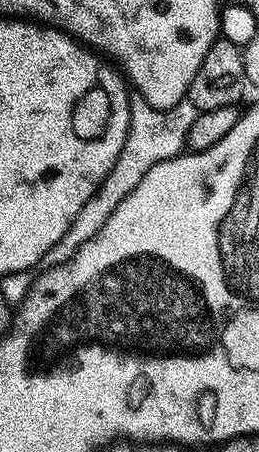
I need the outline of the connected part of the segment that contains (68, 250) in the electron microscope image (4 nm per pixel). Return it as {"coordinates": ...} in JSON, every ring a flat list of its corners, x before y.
{"coordinates":[[130,90,129,128,123,141,123,149,119,149,119,157,111,165,111,171,107,173,99,189,93,194,91,201,87,201,87,205,83,205,83,209,75,213,67,233,63,233,59,242,51,245,47,253,43,253,40,266,53,267,56,263,62,263,71,258,83,244,95,237,95,233,99,233,99,229,107,223,107,217,111,217,119,201,123,201,123,197,127,197,127,193,131,193,131,189,135,189,135,185,139,185,139,181,147,177,147,169,155,169,155,165,182,154,186,150,187,129,191,129,197,113,196,105,188,101,166,111,160,111,147,105,147,101,138,91]]}

